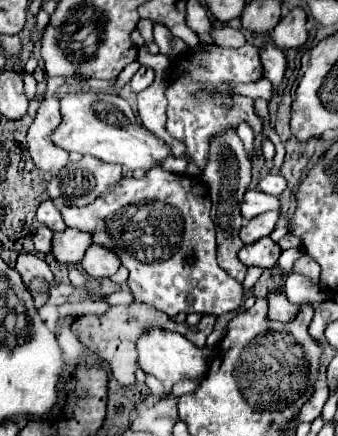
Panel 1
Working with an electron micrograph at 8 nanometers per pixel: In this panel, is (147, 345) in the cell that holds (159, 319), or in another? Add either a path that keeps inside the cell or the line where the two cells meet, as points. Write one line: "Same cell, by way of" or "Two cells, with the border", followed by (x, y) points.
Two cells, with the border (139, 366), (136, 343), (142, 336), (142, 331), (148, 330), (150, 327), (166, 328), (167, 330), (182, 334), (192, 343)

